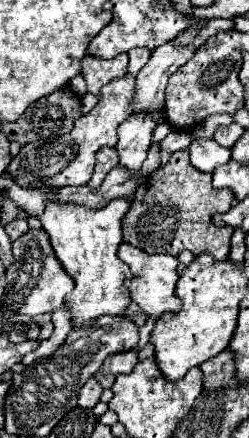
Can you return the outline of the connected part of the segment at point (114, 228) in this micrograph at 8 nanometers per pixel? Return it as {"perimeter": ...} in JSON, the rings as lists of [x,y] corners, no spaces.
{"perimeter":[[[57,198],[45,200],[45,210],[39,216],[39,220],[43,224],[43,230],[51,238],[51,246],[59,262],[75,280],[73,292],[67,294],[65,298],[73,314],[71,318],[73,328],[67,336],[67,344],[71,344],[81,336],[89,336],[95,330],[95,328],[81,330],[79,326],[83,322],[91,322],[103,314],[121,316],[131,302],[129,292],[125,288],[125,278],[131,278],[131,272],[129,272],[129,266],[117,256],[117,248],[123,242],[121,220],[129,212],[129,206],[131,206],[129,198],[115,198],[99,210],[91,210],[71,202],[59,202]]]}

